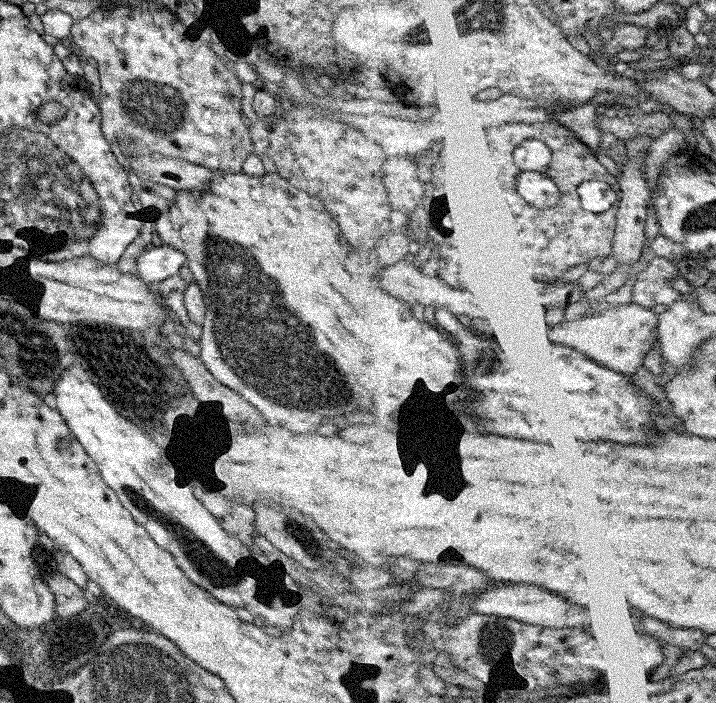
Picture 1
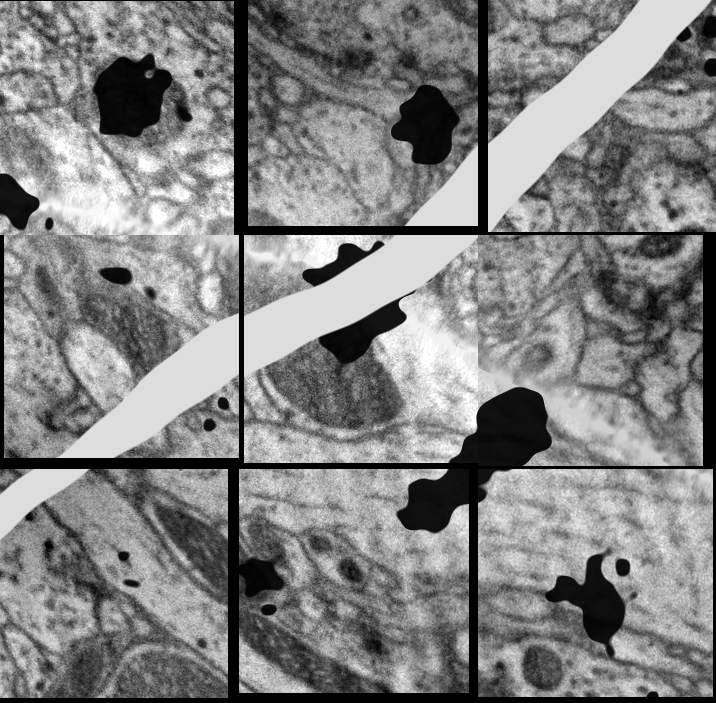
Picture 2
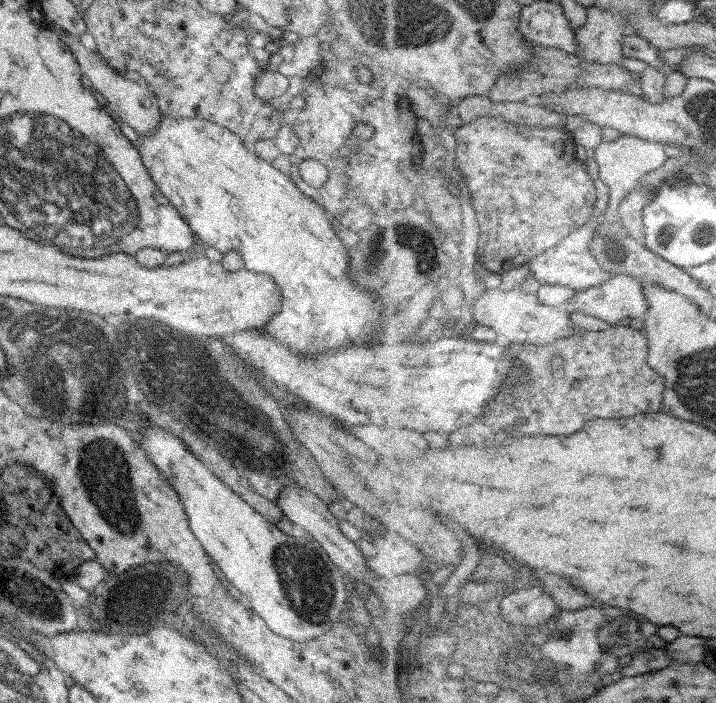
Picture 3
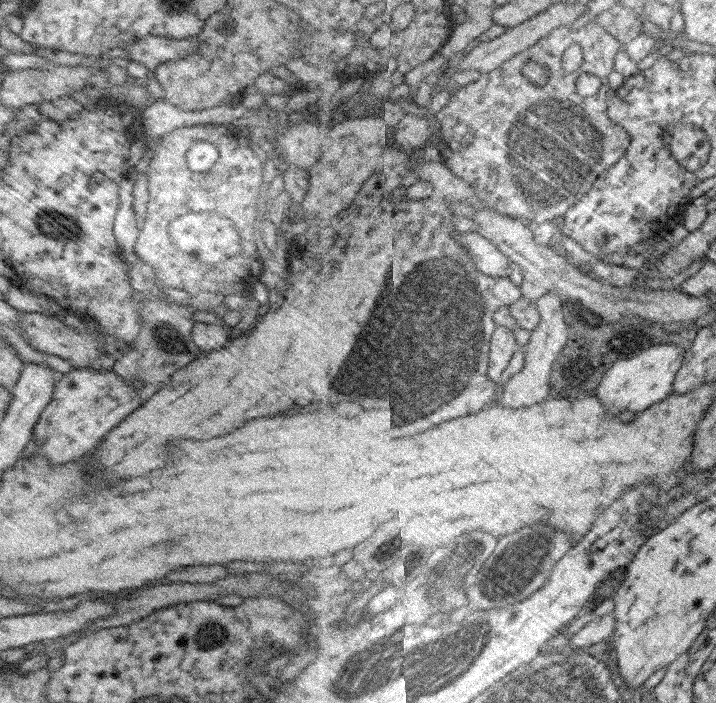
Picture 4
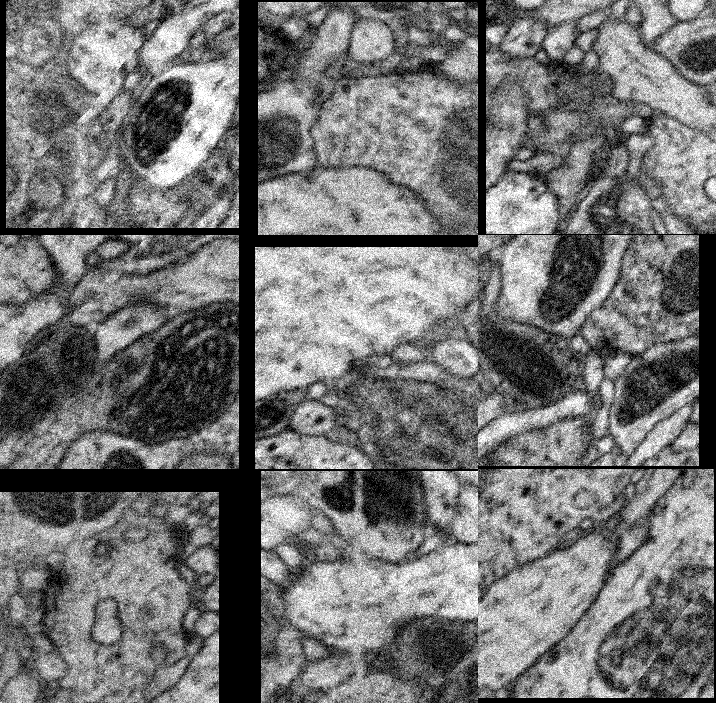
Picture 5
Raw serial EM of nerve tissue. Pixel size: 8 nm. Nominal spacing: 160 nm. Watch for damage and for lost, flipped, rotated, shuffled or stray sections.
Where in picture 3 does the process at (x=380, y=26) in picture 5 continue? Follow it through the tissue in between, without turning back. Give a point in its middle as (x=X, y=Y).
(x=622, y=297)

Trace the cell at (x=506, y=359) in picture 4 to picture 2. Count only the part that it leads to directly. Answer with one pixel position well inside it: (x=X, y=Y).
(x=210, y=294)

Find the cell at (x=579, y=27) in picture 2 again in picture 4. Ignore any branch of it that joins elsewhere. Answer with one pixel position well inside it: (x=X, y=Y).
(x=149, y=51)

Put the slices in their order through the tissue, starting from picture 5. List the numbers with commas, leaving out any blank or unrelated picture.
5, 3, 1, 2, 4

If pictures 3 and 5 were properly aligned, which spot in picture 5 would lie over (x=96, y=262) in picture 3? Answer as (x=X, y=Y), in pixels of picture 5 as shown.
(x=129, y=276)

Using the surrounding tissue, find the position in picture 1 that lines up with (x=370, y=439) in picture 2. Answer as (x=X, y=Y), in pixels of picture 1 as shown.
(x=331, y=432)

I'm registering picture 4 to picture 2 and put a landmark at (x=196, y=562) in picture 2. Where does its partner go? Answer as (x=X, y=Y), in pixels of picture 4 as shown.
(x=534, y=559)

